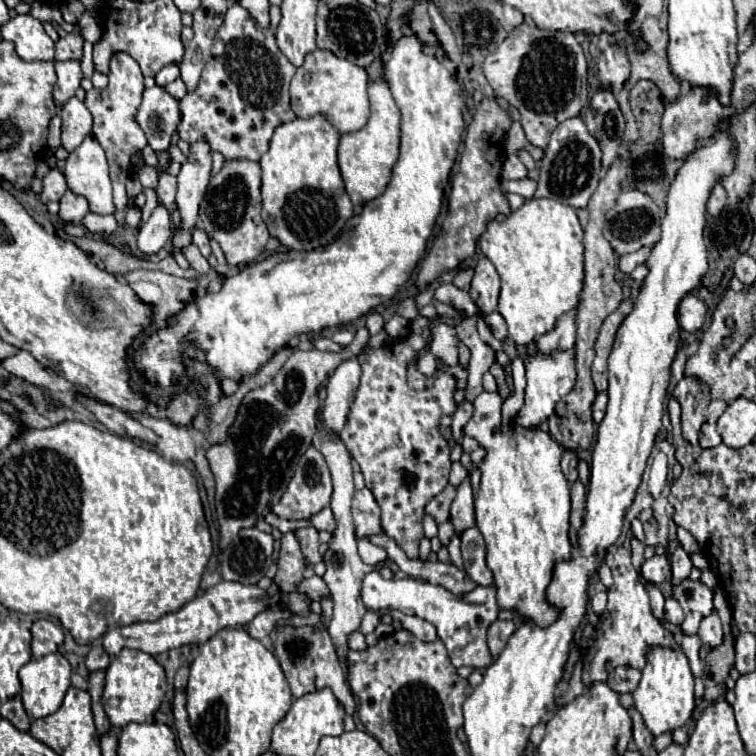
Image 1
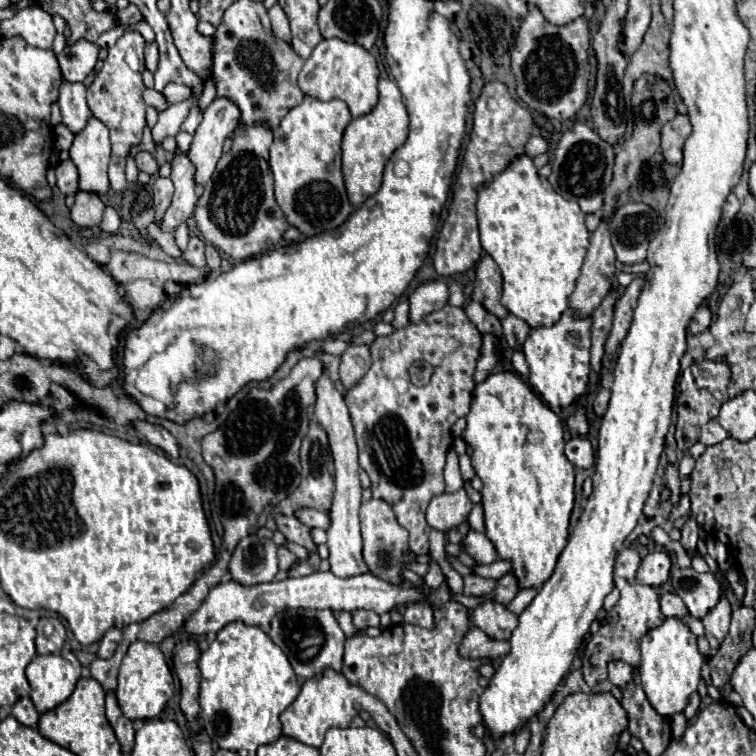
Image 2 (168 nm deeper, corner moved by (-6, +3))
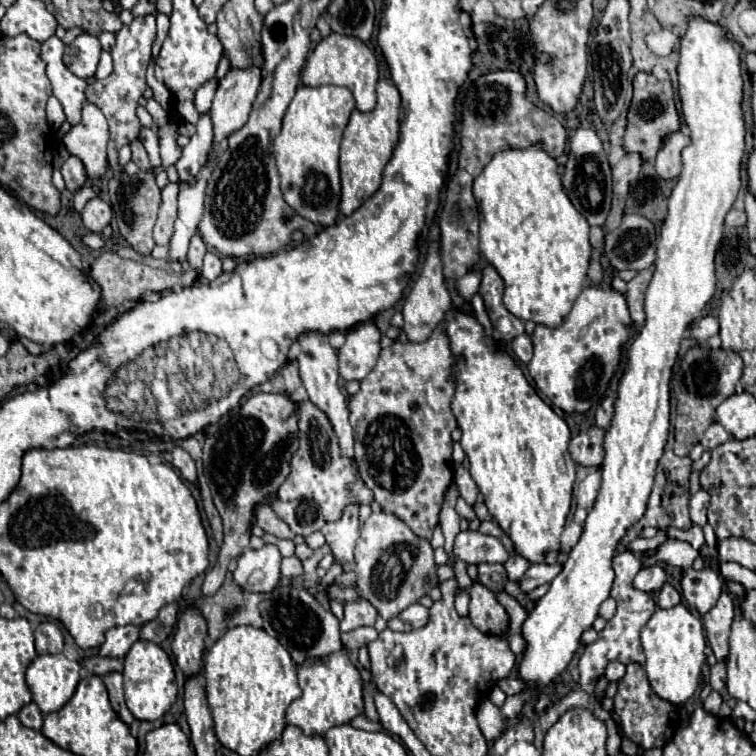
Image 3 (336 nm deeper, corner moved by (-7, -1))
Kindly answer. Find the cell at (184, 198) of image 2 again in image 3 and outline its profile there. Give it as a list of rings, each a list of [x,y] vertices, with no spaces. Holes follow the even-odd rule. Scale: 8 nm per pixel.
[[[203,114],[197,122],[197,132],[191,136],[191,142],[183,148],[181,158],[175,168],[179,172],[179,184],[195,184],[195,176],[201,172],[203,164],[207,164],[207,156],[213,142],[213,128],[209,114]]]

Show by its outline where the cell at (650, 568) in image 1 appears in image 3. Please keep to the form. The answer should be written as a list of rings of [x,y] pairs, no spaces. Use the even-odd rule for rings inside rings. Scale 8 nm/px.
[[[655,564],[655,566],[641,568],[639,574],[635,576],[633,586],[635,586],[637,590],[643,590],[643,592],[657,592],[665,582],[667,582],[665,568],[663,568],[661,564]]]

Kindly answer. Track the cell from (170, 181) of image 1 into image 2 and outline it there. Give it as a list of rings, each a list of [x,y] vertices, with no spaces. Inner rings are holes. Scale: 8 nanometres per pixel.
[[[156,178],[152,184],[152,198],[154,198],[154,224],[158,224],[164,216],[164,212],[168,210],[170,202],[172,202],[172,194],[174,194],[174,184],[170,178]]]

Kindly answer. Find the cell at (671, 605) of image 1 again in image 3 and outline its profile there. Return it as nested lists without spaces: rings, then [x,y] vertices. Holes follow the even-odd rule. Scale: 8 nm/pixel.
[[[665,584],[665,586],[661,588],[661,592],[659,592],[659,598],[657,598],[659,608],[673,608],[673,606],[679,604],[679,602],[681,602],[679,592],[677,592],[673,586]]]

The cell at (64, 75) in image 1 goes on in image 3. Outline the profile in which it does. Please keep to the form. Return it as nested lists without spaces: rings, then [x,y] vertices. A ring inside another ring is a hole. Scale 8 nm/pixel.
[[[81,34],[69,46],[65,46],[63,62],[75,76],[87,80],[97,70],[99,54],[101,54],[99,40],[95,36]]]

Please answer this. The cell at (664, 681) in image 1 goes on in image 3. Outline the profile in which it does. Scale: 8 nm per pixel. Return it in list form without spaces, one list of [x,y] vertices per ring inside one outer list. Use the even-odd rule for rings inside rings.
[[[677,604],[669,610],[659,608],[641,630],[641,644],[647,658],[645,672],[653,692],[675,706],[683,706],[695,694],[699,686],[699,674],[705,664],[705,634],[701,620],[683,604]]]

